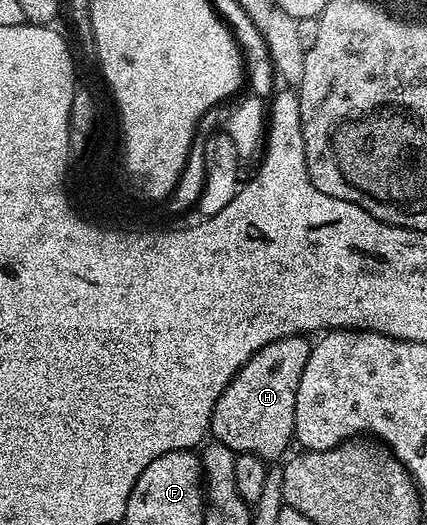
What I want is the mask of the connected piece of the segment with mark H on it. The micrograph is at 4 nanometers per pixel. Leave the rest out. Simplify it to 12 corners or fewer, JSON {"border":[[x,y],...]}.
{"border":[[308,336],[262,346],[212,411],[211,435],[279,461],[296,434]]}

